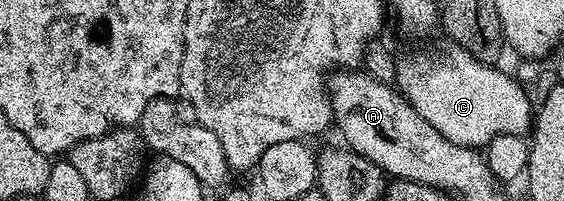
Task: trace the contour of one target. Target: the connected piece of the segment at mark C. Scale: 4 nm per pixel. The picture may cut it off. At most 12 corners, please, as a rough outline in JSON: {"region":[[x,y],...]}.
{"region":[[455,44],[399,62],[396,85],[441,136],[485,148],[525,136],[509,72]]}

